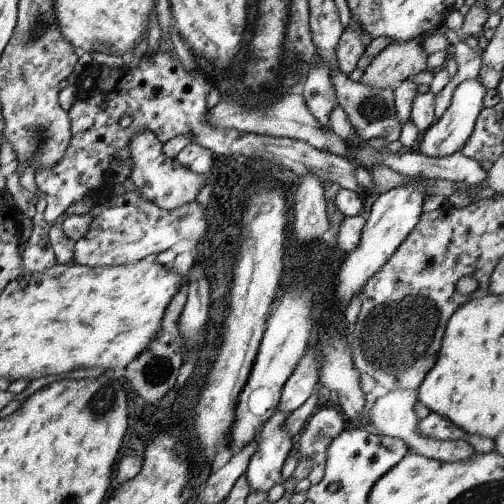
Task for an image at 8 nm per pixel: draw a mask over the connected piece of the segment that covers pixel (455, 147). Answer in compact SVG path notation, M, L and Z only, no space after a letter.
M476 78L471 81L462 81L456 88L448 107L442 118L439 118L435 123L424 131L422 141L417 150L427 157L447 157L453 155L468 142L472 131L474 130L480 111L484 108L482 99L486 94L486 89L482 83Z

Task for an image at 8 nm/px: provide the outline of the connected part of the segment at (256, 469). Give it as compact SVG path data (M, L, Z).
M277 408L277 411L264 423L263 428L255 437L254 441L259 445L257 451L251 456L245 472L250 492L268 492L272 486L284 482L281 470L292 448L292 437L289 437L283 428L287 416Z

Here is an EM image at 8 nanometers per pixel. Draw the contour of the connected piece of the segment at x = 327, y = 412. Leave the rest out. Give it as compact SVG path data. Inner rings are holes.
M326 405L318 408L307 420L300 432L301 457L310 457L313 467L307 476L312 485L318 484L325 475L326 451L330 443L344 430L346 418L338 407Z

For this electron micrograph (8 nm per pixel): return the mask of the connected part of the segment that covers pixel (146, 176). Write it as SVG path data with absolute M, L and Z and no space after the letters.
M142 131L133 136L129 144L129 152L132 160L130 178L140 188L143 199L157 204L160 208L172 210L194 202L200 190L207 184L207 175L196 174L182 166L176 159L168 158L163 153L163 144L150 131Z

